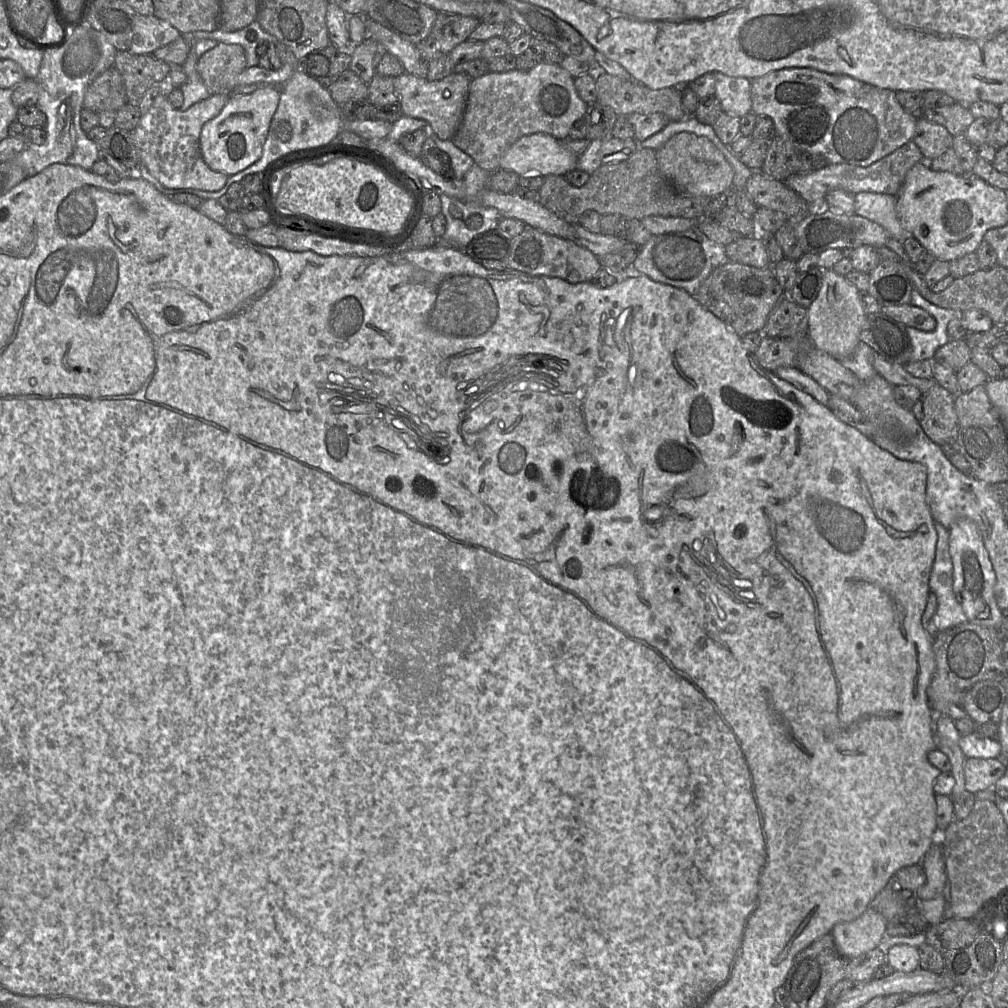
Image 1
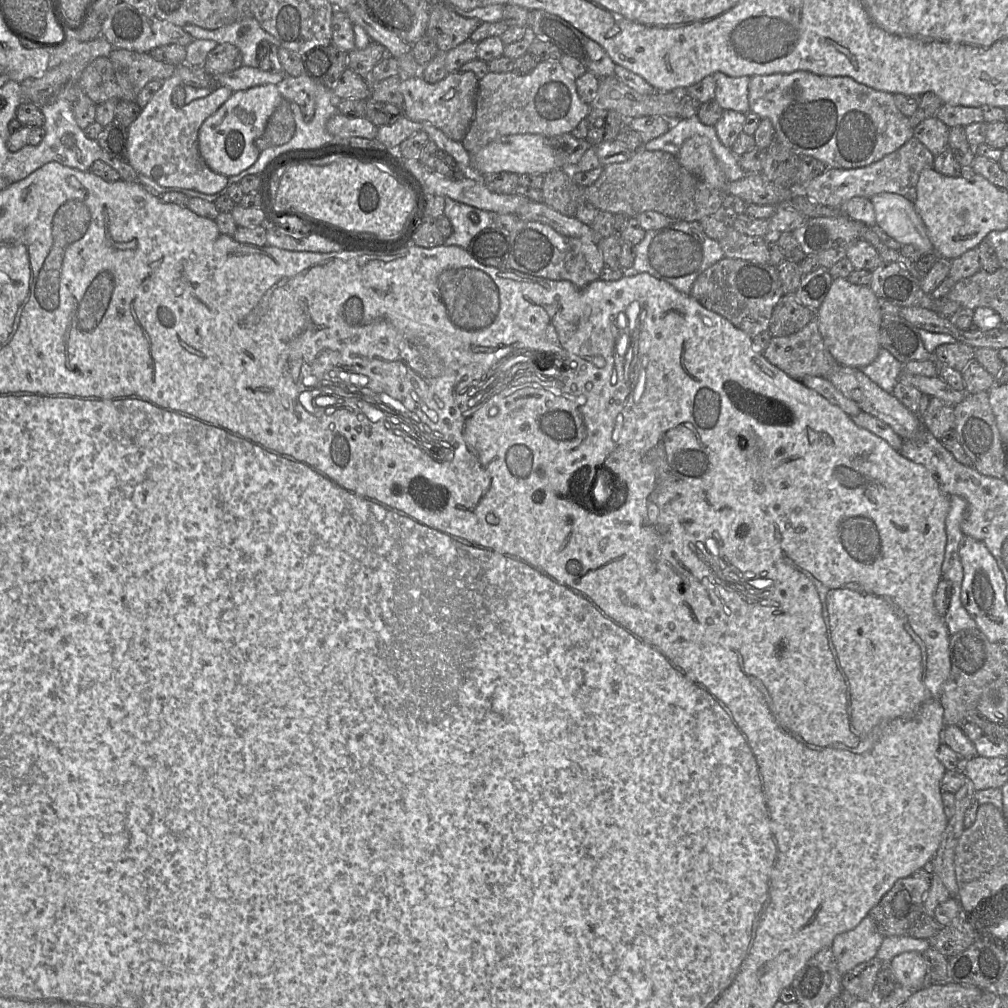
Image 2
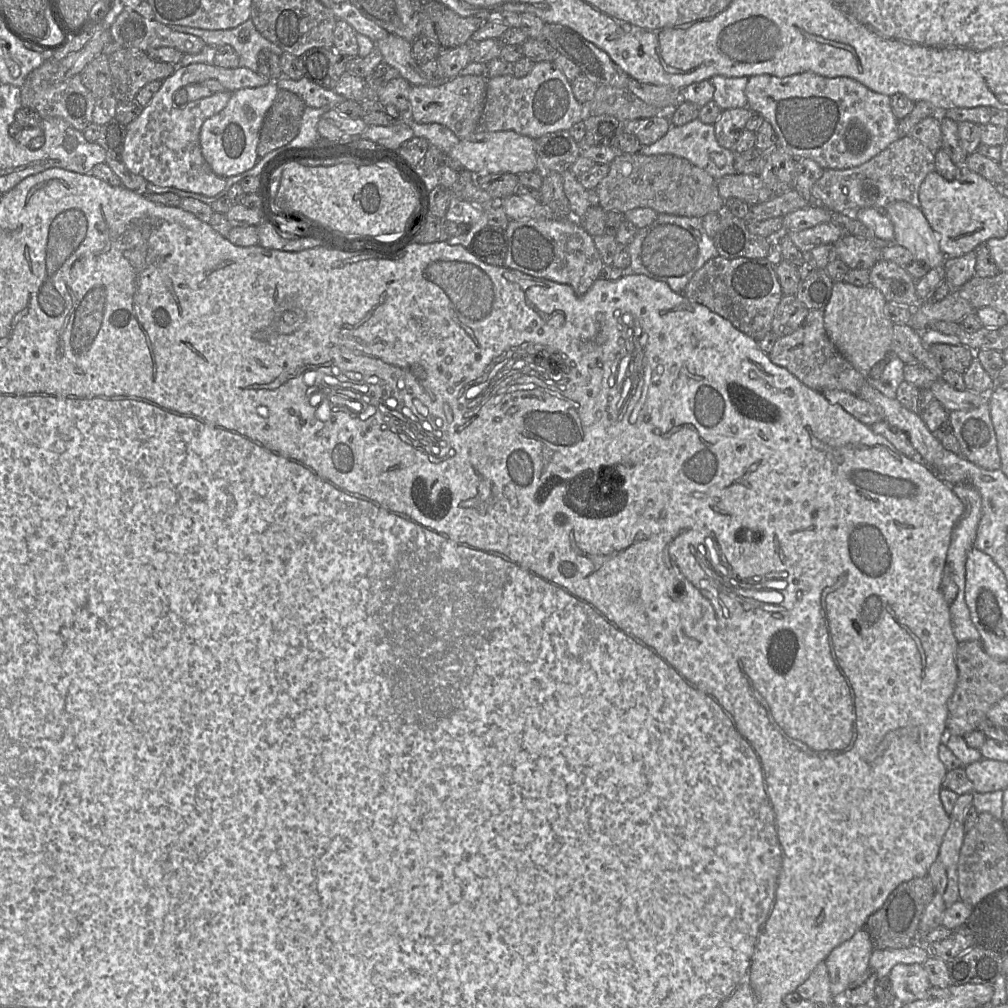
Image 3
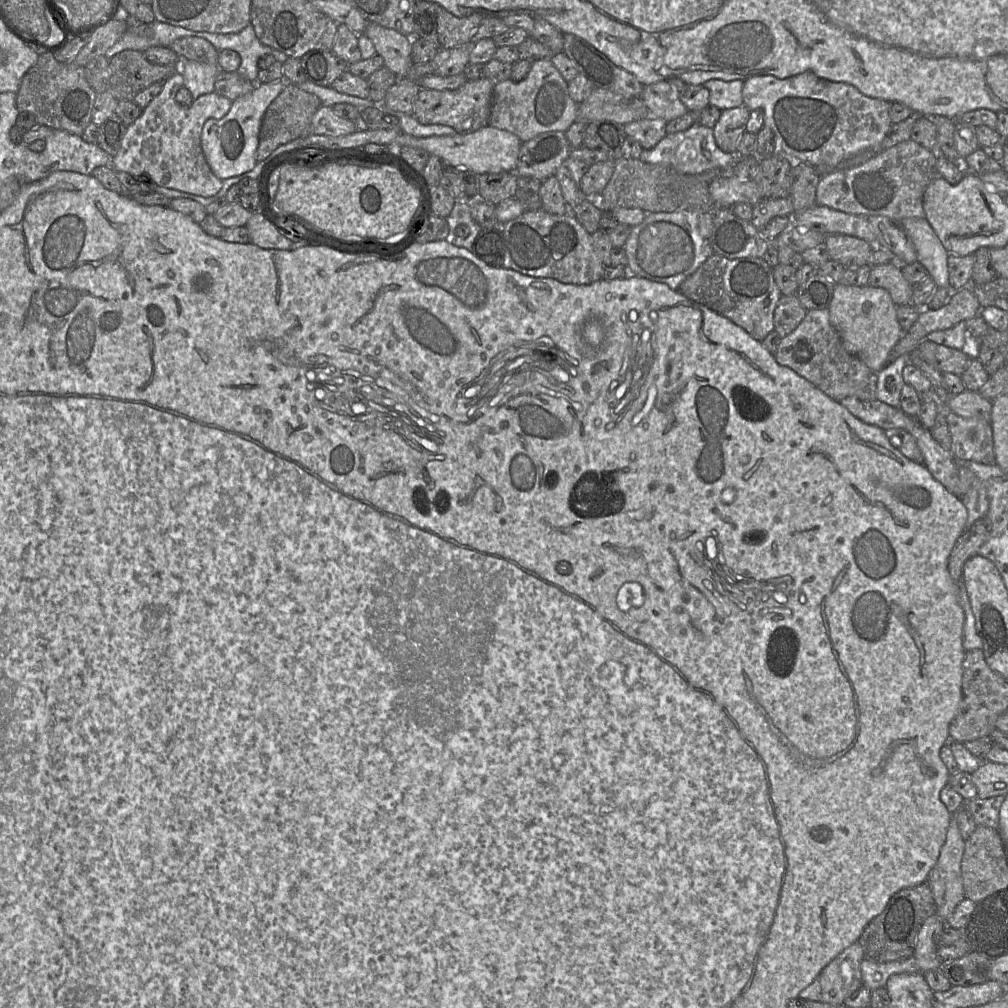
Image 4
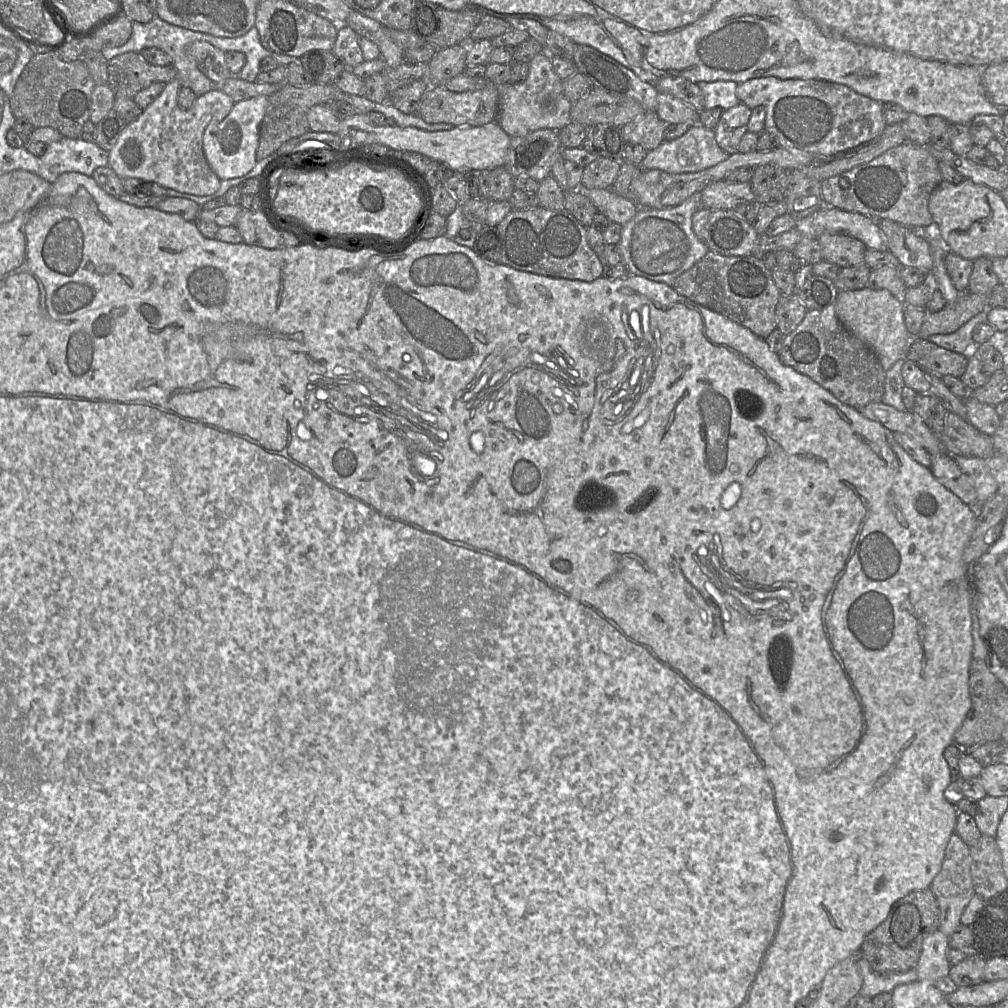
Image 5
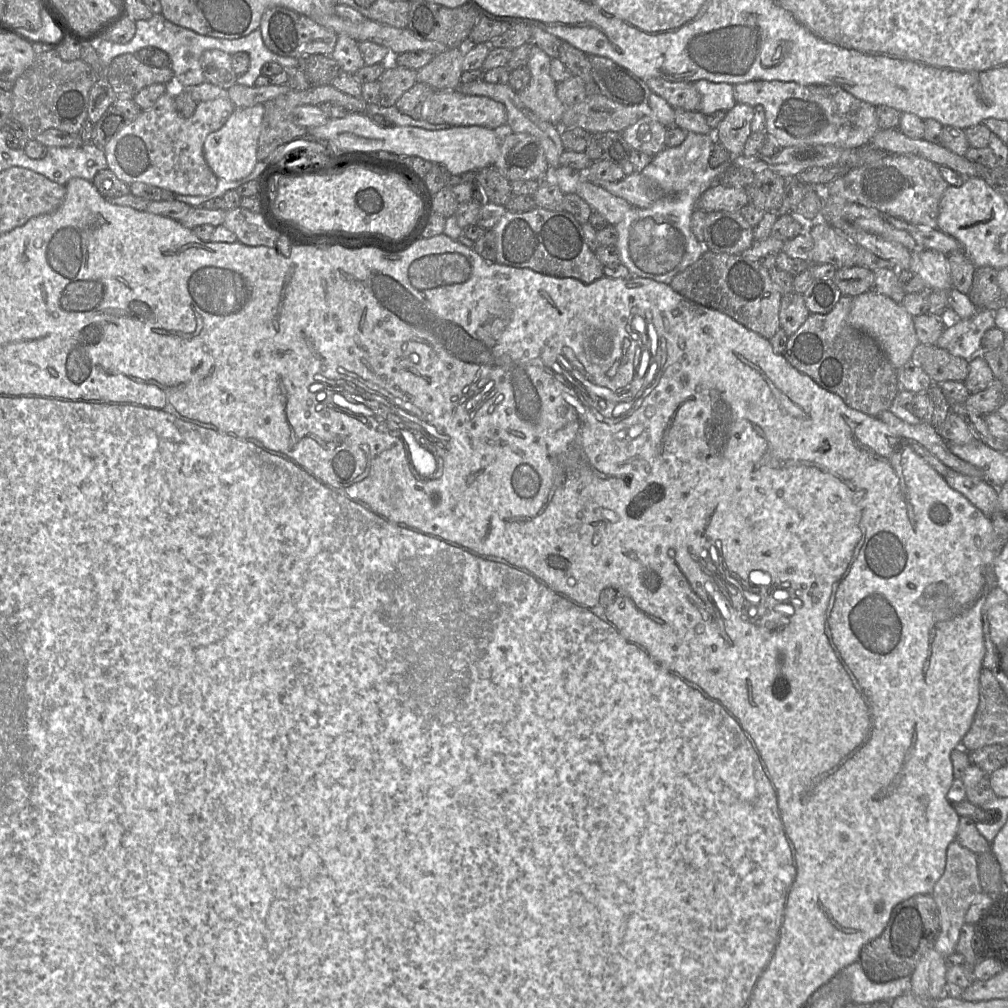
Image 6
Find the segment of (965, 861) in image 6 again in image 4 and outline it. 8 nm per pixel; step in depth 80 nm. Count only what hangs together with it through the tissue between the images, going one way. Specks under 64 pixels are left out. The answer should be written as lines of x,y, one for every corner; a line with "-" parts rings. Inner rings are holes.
952,816
939,858
927,878
937,906
936,913
944,922
966,898
961,872
964,849
965,840

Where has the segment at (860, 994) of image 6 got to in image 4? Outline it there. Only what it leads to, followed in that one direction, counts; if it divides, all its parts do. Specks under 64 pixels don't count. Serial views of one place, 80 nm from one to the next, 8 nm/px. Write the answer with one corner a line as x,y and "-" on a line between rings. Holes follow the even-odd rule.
914,956
904,961
886,963
880,963
865,957
861,962
863,985
868,987
871,991
880,987
886,987
891,975
917,972
920,972
920,969

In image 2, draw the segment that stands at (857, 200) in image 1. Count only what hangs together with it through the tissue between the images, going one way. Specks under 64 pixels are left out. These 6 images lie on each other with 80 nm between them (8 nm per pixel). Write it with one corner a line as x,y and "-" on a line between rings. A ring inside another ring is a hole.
880,193
869,199
873,204
876,227
902,245
910,244
921,251
921,254
934,253
925,224
916,212
914,205
905,197
895,193

